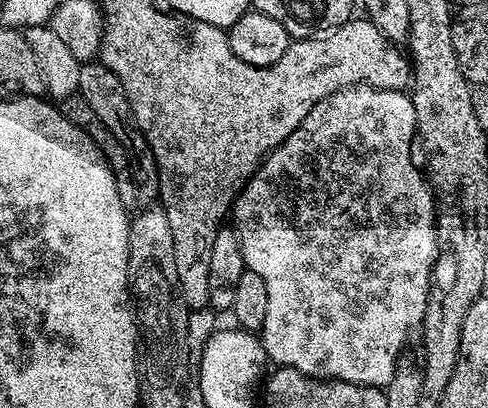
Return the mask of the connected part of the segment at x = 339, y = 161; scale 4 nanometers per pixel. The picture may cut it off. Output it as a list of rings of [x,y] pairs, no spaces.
[[[358,85],[355,87],[344,87],[341,91],[331,93],[323,101],[319,101],[319,105],[315,105],[311,109],[311,113],[307,113],[307,117],[299,125],[299,129],[295,129],[295,133],[291,133],[291,137],[287,137],[287,141],[283,141],[277,147],[274,147],[261,166],[257,168],[257,172],[249,176],[247,182],[242,186],[240,195],[237,196],[232,208],[231,219],[235,224],[235,230],[241,236],[241,248],[243,249],[243,261],[246,268],[255,273],[259,273],[259,277],[263,277],[263,285],[267,285],[267,317],[264,325],[261,326],[259,338],[261,346],[265,348],[265,354],[270,364],[277,367],[294,367],[297,371],[302,371],[304,375],[311,375],[315,379],[322,381],[336,381],[339,383],[354,383],[360,387],[376,387],[378,389],[388,388],[392,382],[394,375],[399,370],[397,358],[401,355],[401,346],[405,343],[405,338],[412,333],[413,330],[420,328],[425,322],[426,315],[429,314],[431,306],[431,292],[435,287],[435,268],[439,262],[439,236],[437,234],[437,204],[435,202],[435,192],[431,186],[430,180],[426,178],[419,168],[413,164],[413,143],[415,147],[415,136],[417,135],[415,108],[412,104],[410,96],[404,90],[400,91],[384,91],[382,87],[367,87]]]

